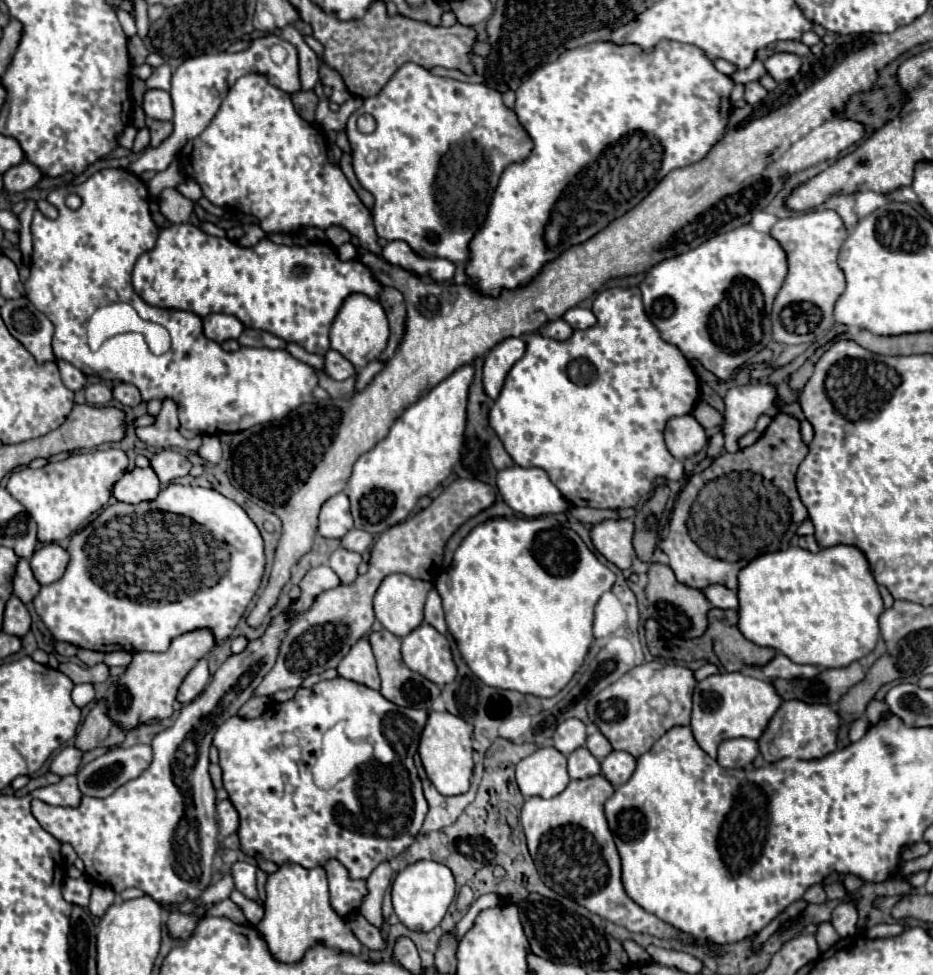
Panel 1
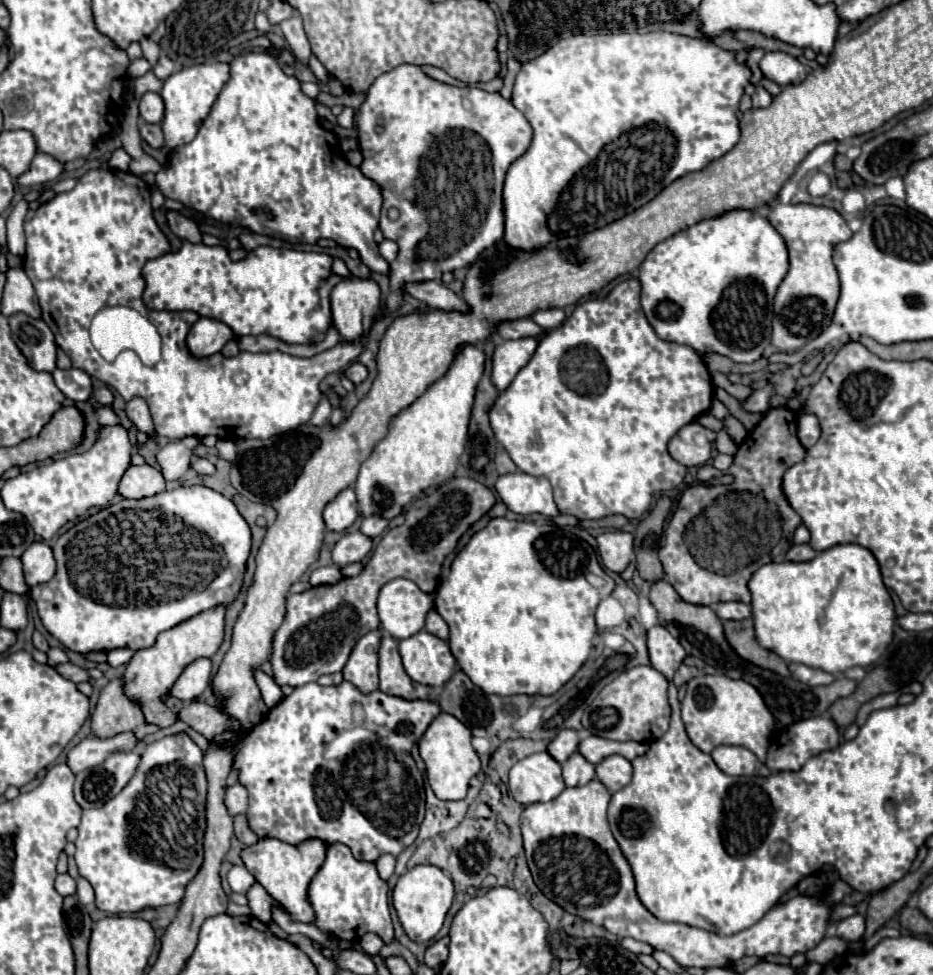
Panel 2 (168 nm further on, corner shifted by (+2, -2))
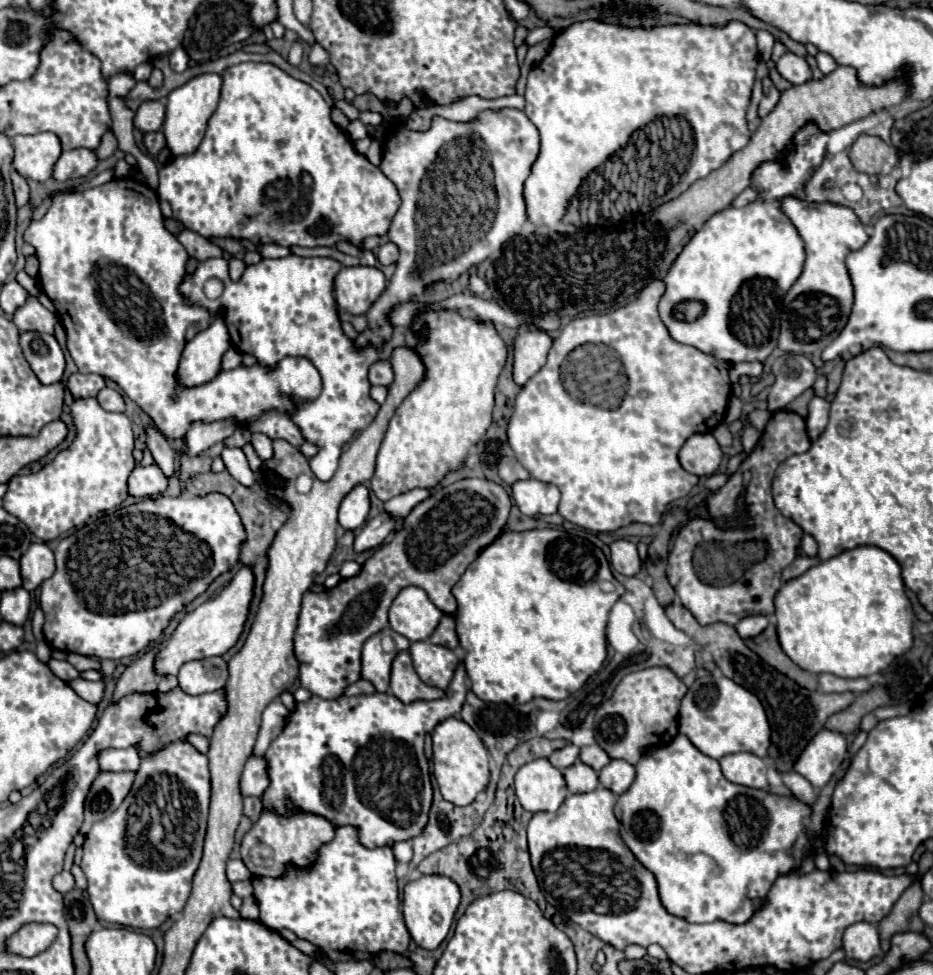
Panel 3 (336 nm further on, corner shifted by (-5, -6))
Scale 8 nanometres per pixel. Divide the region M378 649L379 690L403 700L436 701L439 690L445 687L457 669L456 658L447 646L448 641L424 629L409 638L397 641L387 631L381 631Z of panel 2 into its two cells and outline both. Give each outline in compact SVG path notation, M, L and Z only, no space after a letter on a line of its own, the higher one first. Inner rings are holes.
M424 629L398 641L398 650L407 675L418 684L441 690L457 669L448 641Z
M387 631L381 633L378 649L378 689L403 700L436 701L439 690L414 682L405 672L396 638L392 638Z

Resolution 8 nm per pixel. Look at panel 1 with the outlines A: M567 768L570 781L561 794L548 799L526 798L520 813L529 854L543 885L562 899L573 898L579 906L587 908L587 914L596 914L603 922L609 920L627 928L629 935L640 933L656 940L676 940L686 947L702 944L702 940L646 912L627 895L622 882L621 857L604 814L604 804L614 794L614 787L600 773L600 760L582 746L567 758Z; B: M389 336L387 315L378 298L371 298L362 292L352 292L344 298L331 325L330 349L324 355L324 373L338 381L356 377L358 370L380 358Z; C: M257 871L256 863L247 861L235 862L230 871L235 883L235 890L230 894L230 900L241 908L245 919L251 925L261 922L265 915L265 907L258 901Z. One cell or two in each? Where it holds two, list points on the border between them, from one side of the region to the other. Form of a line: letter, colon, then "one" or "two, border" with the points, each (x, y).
A: two, border (599, 773), (589, 777), (570, 779)
B: two, border (330, 349), (336, 349), (357, 370)
C: two, border (235, 889), (245, 897), (257, 901)

